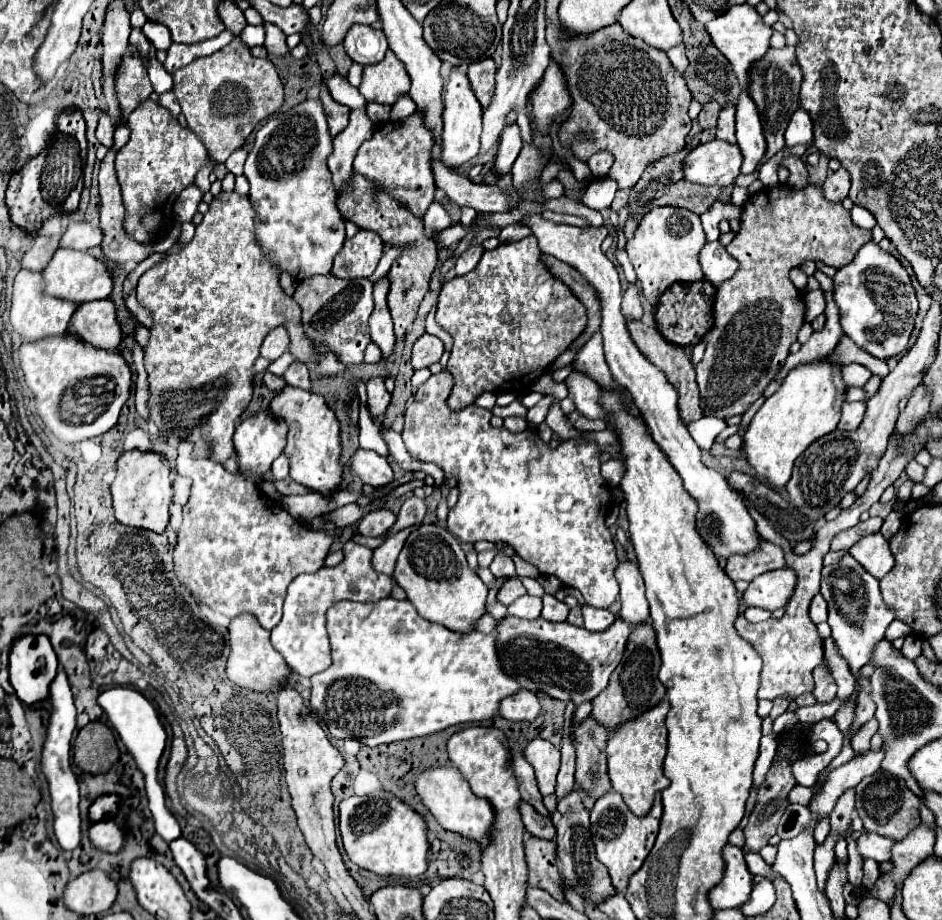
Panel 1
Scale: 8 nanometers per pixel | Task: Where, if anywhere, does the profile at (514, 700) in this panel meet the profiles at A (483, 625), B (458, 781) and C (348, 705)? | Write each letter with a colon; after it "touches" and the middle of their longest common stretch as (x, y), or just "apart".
A: apart
B: apart
C: touches (506, 696)

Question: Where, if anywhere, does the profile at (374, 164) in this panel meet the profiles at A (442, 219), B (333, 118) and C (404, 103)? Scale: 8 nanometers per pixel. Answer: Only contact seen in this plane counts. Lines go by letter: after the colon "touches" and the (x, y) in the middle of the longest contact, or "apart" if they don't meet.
A: touches (427, 209)
B: apart
C: touches (403, 117)

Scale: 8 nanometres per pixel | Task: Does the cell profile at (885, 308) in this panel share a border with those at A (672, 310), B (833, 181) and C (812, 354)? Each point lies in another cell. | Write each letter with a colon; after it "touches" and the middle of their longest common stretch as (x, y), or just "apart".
A: apart
B: apart
C: touches (837, 307)

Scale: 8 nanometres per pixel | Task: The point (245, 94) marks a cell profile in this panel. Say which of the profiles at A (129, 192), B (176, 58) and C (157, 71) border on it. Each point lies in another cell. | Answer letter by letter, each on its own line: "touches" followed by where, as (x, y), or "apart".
A: touches (201, 142)
B: touches (205, 55)
C: touches (172, 82)

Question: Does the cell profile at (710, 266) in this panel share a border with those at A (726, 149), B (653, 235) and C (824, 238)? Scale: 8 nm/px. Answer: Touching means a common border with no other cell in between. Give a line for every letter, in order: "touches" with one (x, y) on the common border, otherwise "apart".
A: apart
B: touches (699, 263)
C: touches (735, 260)

